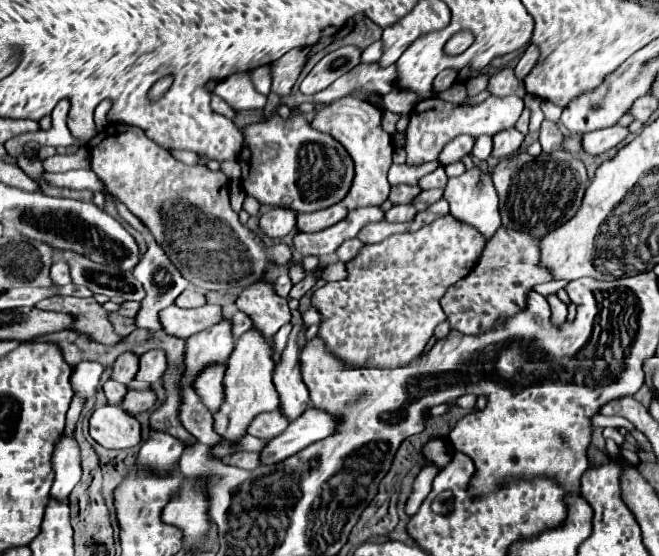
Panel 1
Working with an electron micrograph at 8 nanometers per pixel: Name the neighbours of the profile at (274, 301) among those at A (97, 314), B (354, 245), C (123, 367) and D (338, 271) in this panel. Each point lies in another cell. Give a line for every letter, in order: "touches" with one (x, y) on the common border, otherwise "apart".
A: apart
B: apart
C: apart
D: apart

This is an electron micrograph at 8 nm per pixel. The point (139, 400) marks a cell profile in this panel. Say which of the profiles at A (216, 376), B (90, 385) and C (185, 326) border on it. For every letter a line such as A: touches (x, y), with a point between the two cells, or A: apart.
A: apart
B: apart
C: apart

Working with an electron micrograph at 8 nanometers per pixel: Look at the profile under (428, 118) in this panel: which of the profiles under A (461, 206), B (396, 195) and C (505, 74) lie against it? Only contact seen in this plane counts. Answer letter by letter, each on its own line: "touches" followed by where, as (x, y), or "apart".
A: apart
B: apart
C: touches (506, 95)

